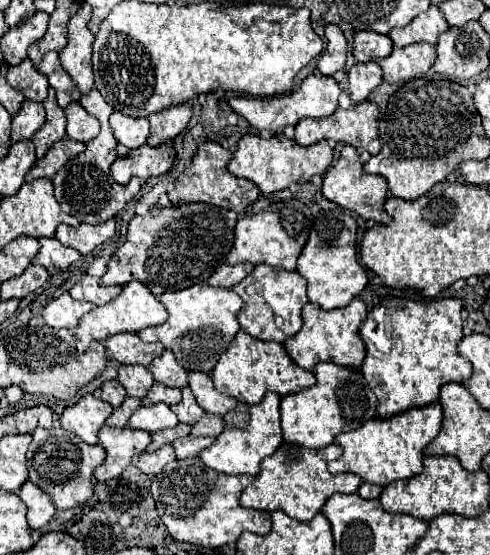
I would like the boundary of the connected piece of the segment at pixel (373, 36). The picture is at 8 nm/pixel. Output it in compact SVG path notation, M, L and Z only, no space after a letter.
M357 32L353 38L353 56L359 62L387 58L393 52L393 42L385 34Z

